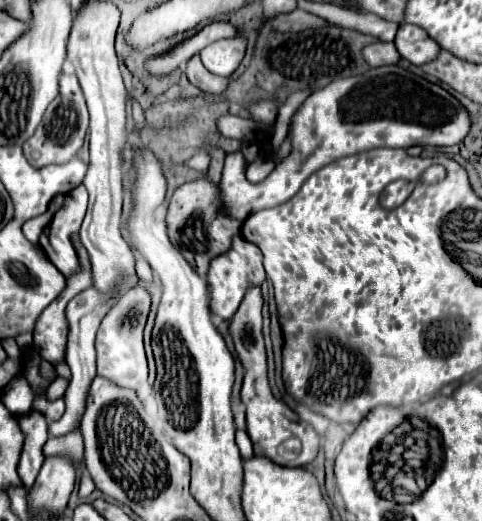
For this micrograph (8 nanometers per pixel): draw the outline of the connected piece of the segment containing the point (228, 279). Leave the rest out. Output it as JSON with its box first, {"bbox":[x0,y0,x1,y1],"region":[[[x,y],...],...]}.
{"bbox":[207,235,265,321],"region":[[[235,235],[231,249],[227,253],[223,253],[221,257],[215,257],[209,267],[207,283],[211,287],[211,311],[215,315],[219,315],[221,319],[229,321],[237,313],[245,293],[251,287],[263,285],[263,281],[265,281],[265,269],[261,265],[261,253],[257,253],[257,247],[247,243],[241,235]]]}

